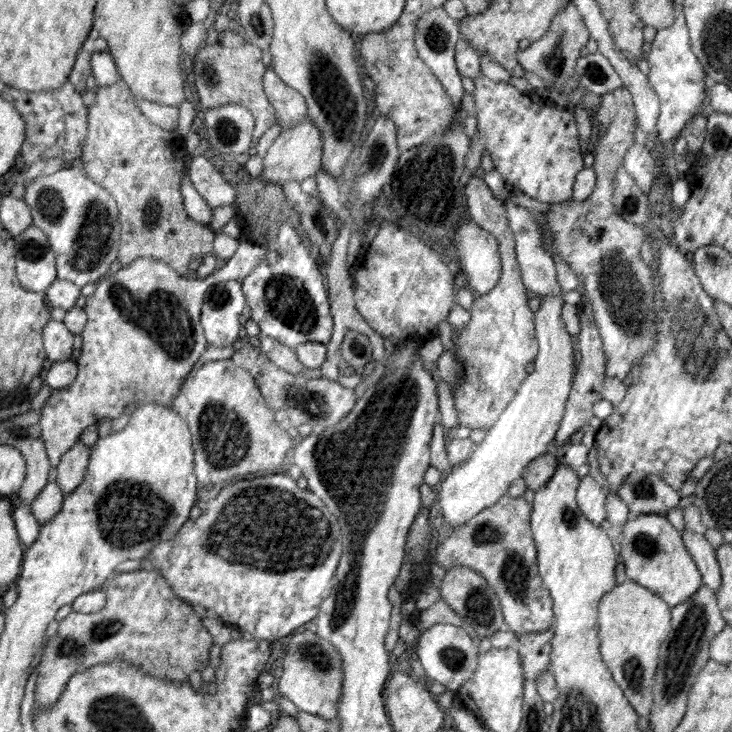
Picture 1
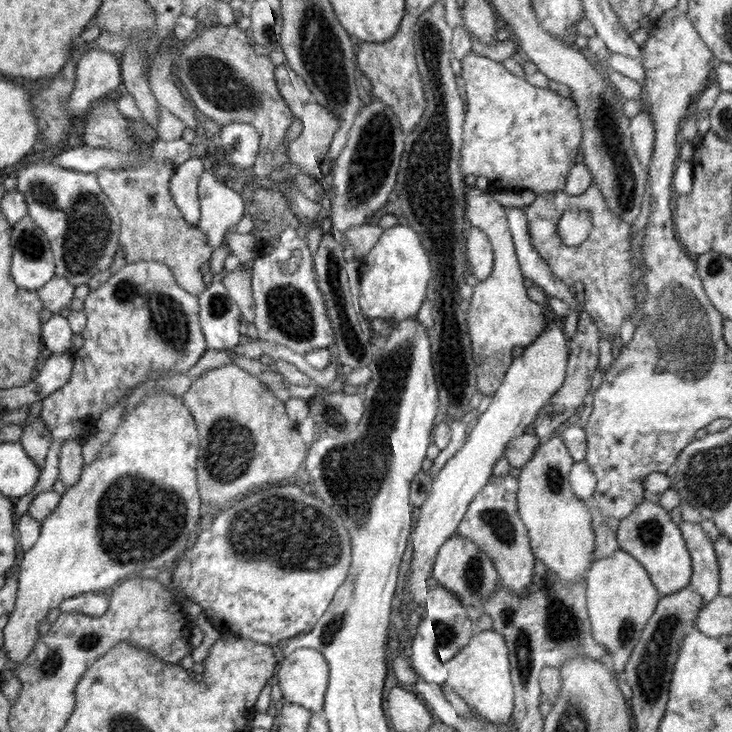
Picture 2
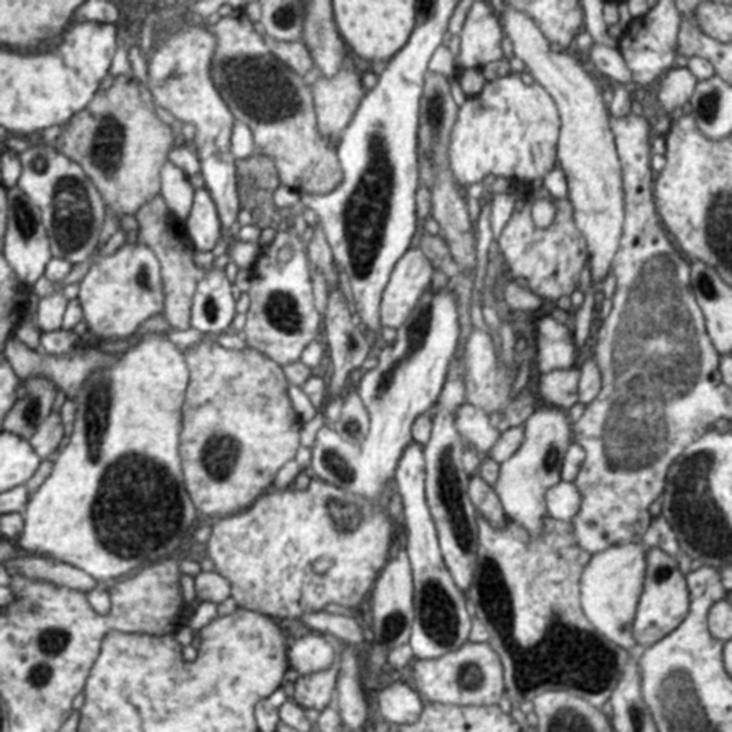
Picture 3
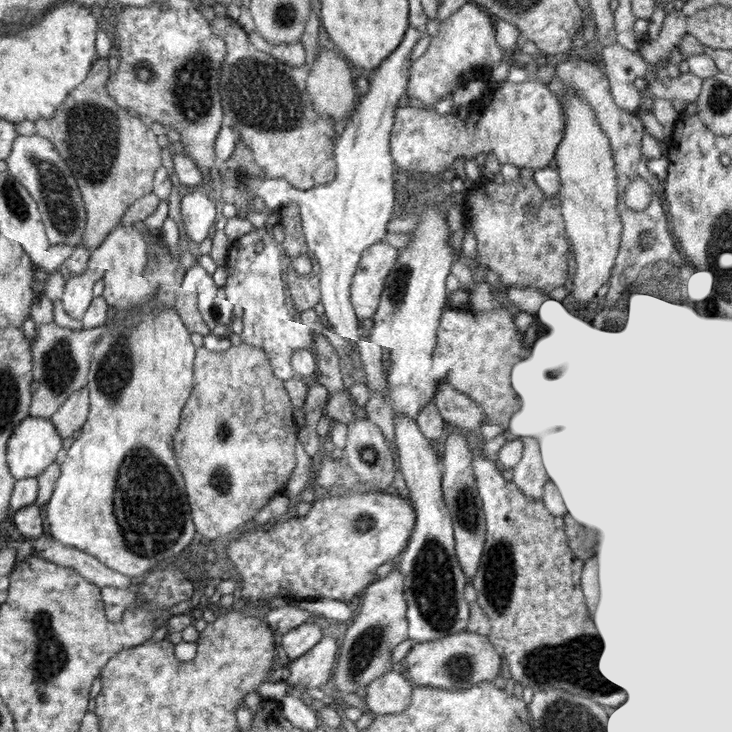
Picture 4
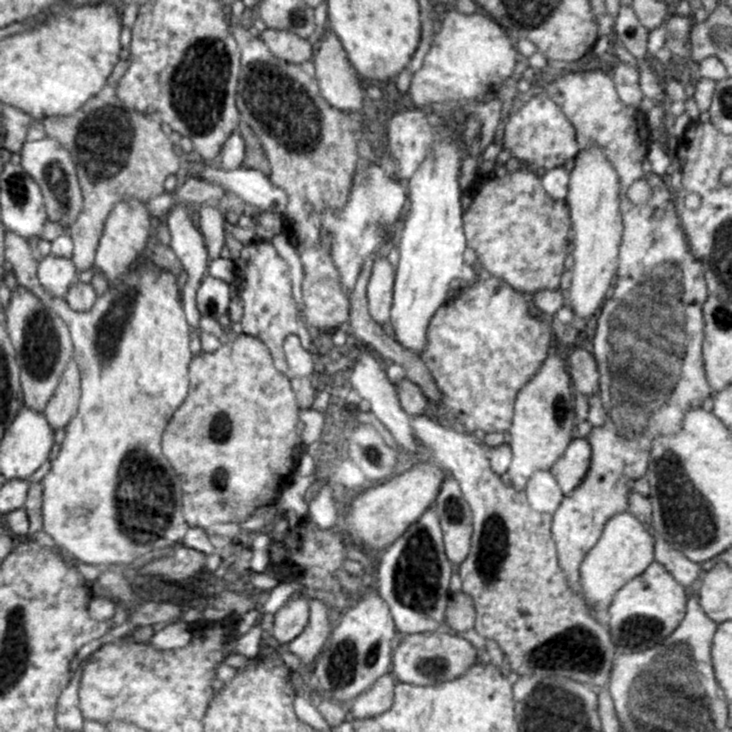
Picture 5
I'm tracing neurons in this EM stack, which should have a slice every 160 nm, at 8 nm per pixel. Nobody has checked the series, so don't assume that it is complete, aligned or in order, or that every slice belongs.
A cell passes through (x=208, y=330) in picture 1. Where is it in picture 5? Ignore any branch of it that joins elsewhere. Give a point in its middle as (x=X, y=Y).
(x=213, y=298)

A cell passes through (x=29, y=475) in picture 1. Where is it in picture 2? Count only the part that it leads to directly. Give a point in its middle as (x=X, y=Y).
(x=37, y=438)

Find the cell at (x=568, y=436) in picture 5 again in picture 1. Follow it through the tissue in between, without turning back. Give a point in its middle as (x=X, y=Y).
(x=594, y=730)

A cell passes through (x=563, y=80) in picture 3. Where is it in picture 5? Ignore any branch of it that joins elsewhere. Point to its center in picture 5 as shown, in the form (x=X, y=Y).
(x=593, y=201)

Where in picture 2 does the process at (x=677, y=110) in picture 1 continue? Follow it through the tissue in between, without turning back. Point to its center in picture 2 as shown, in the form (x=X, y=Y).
(x=677, y=377)

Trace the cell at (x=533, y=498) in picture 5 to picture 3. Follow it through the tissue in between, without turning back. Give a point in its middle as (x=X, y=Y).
(x=564, y=501)

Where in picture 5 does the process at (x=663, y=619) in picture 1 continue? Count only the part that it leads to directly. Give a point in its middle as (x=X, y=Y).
(x=626, y=549)

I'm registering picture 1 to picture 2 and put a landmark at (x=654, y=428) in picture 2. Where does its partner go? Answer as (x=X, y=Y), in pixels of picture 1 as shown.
(x=659, y=447)

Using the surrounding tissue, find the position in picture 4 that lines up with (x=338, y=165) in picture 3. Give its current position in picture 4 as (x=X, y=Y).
(x=320, y=161)

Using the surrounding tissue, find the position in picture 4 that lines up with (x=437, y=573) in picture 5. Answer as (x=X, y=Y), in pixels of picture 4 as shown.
(x=447, y=572)

